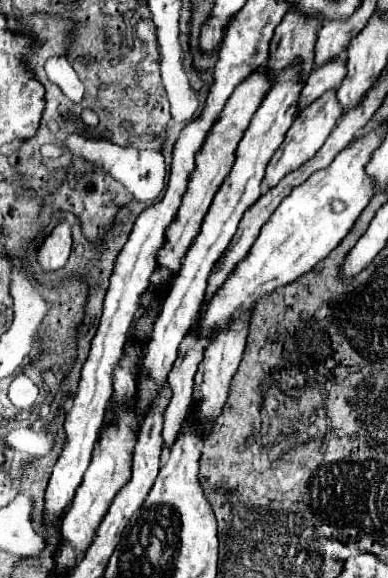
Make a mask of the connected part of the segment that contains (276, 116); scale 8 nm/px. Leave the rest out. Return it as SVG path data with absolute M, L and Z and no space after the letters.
M285 69L285 73L279 73L277 81L265 95L261 107L257 109L249 129L245 131L245 135L237 147L235 165L233 165L229 177L223 181L221 189L217 191L217 197L213 199L213 205L209 207L209 213L205 215L201 233L189 247L183 267L177 273L177 277L173 279L173 285L171 285L171 289L163 301L161 313L155 321L151 341L147 345L147 353L143 359L141 379L139 379L139 399L135 405L135 411L139 413L139 417L143 417L147 413L149 405L159 395L161 383L167 379L167 375L173 367L173 361L177 359L179 343L187 335L189 325L195 323L195 319L197 319L197 311L199 311L199 307L203 303L203 295L205 295L207 277L209 277L213 265L217 263L217 257L221 257L221 253L229 245L231 237L235 235L245 209L249 209L261 197L261 179L265 175L265 165L269 163L269 157L273 157L273 153L279 149L281 141L285 139L287 129L295 121L297 97L299 97L301 89L303 89L303 81L301 81L301 73L297 73L297 69Z

